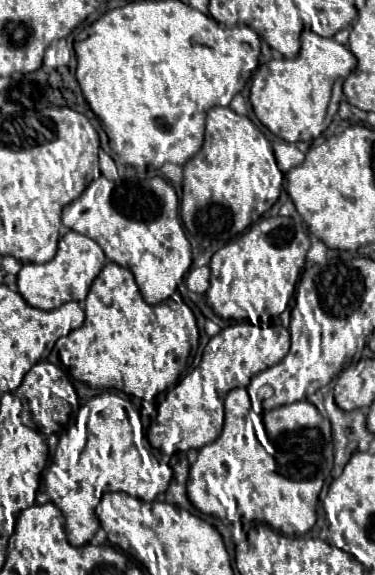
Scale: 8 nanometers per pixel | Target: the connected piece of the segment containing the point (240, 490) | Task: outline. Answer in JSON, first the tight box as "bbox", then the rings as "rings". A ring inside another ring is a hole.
{"bbox":[189,391,333,535],"rings":[[[231,391],[227,395],[225,427],[217,441],[199,449],[199,457],[189,471],[189,501],[201,513],[241,523],[245,532],[256,523],[264,523],[283,535],[303,535],[316,523],[325,459],[321,455],[299,455],[299,451],[311,451],[323,439],[333,443],[331,425],[308,397],[259,414],[249,409],[251,397],[247,391]],[[277,451],[291,451],[291,455],[276,455]],[[277,467],[279,473],[287,475],[285,479],[277,473]]]}

